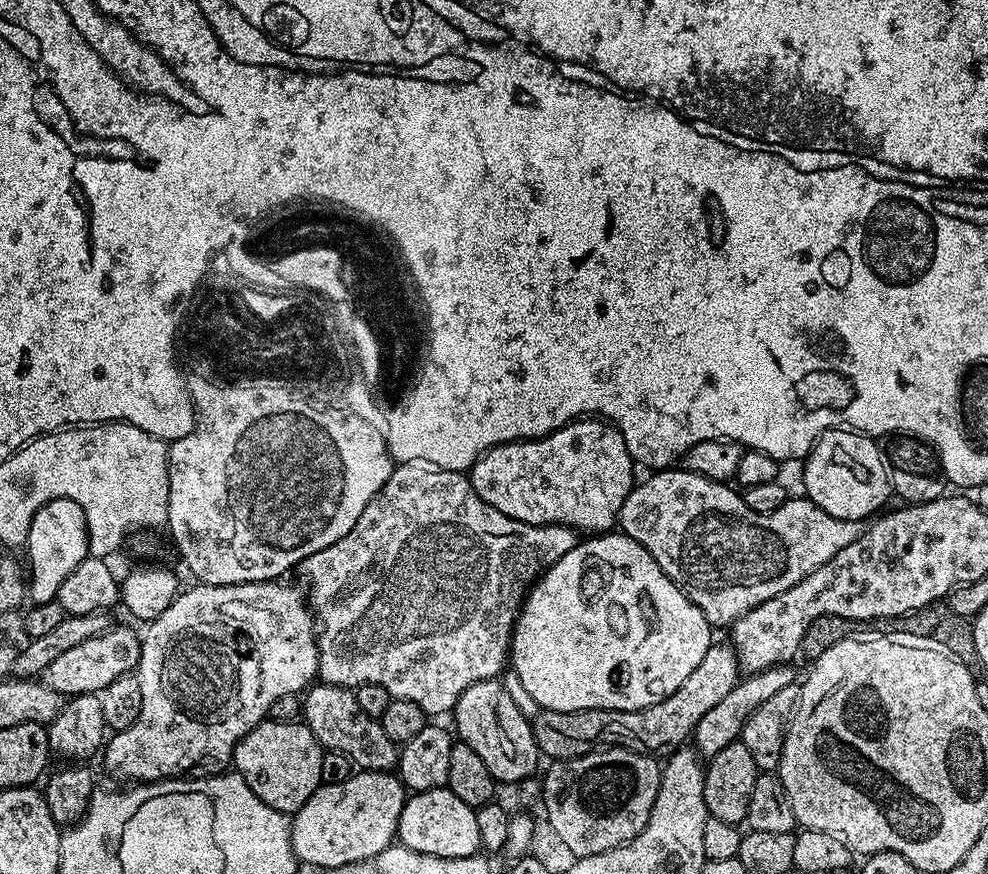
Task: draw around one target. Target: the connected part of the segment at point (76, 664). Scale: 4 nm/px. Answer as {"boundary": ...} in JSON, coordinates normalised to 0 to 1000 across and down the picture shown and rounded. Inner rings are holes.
{"boundary":[[[110,717],[109,722],[99,725],[95,730],[87,730],[83,739],[75,739],[67,744],[47,762],[43,780],[66,799],[99,794],[115,776],[123,776],[137,770],[142,759],[142,728],[134,719]]]}

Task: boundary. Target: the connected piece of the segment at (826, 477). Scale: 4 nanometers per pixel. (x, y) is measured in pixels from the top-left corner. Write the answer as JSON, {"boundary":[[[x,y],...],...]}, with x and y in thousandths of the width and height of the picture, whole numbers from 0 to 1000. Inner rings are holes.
{"boundary":[[[853,490],[835,494],[814,526],[814,537],[817,571],[836,584],[836,588],[844,588],[844,593],[878,596],[884,588],[890,587],[896,580],[894,577],[899,568],[904,566],[892,509],[878,497]]]}

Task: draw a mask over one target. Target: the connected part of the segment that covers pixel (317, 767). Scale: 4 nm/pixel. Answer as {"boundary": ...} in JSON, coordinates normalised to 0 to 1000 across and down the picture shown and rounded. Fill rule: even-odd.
{"boundary":[[[268,822],[241,849],[235,864],[238,882],[277,927],[298,931],[319,908],[326,890],[326,863],[329,857],[307,826]]]}

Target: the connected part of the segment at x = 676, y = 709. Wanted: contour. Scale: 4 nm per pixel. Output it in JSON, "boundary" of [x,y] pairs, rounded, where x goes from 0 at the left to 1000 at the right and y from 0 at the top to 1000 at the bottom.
{"boundary":[[[722,736],[715,744],[711,757],[702,762],[702,771],[682,789],[670,803],[646,812],[631,815],[620,810],[602,810],[588,815],[566,815],[565,812],[544,814],[538,824],[538,839],[548,862],[559,870],[580,870],[594,860],[608,856],[633,856],[651,865],[675,867],[697,850],[700,836],[712,818],[747,781],[751,765],[745,755],[745,745],[740,736]]]}

